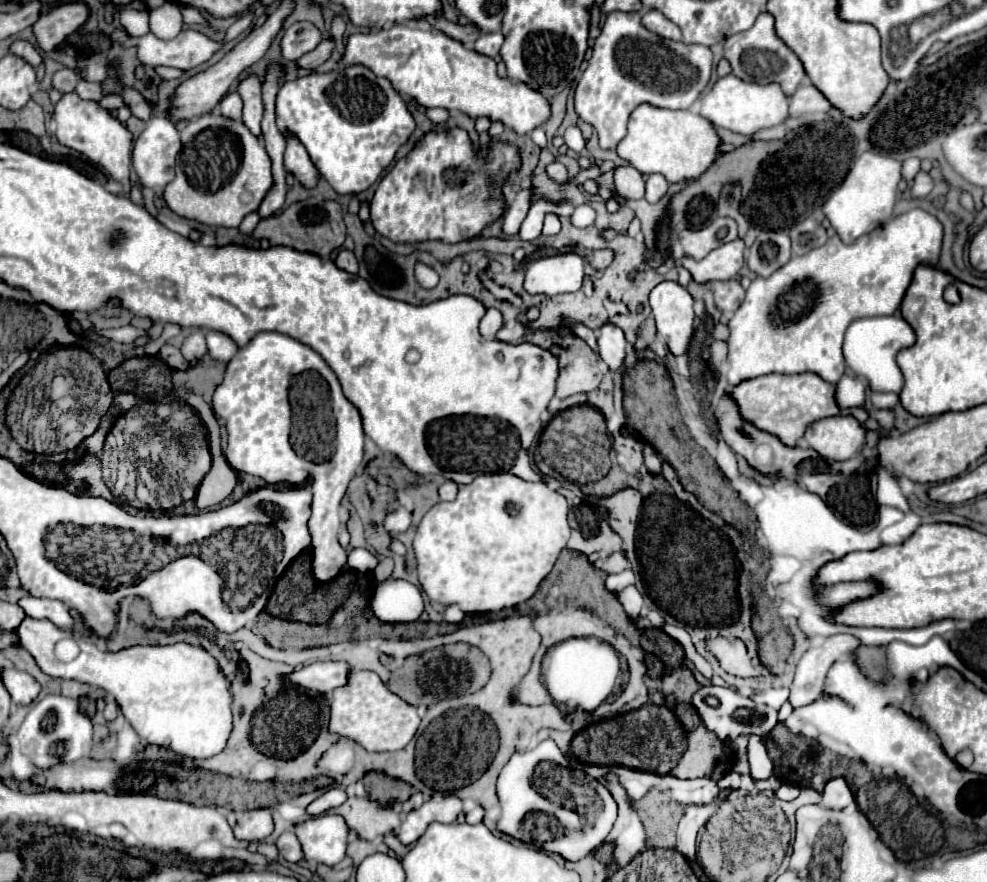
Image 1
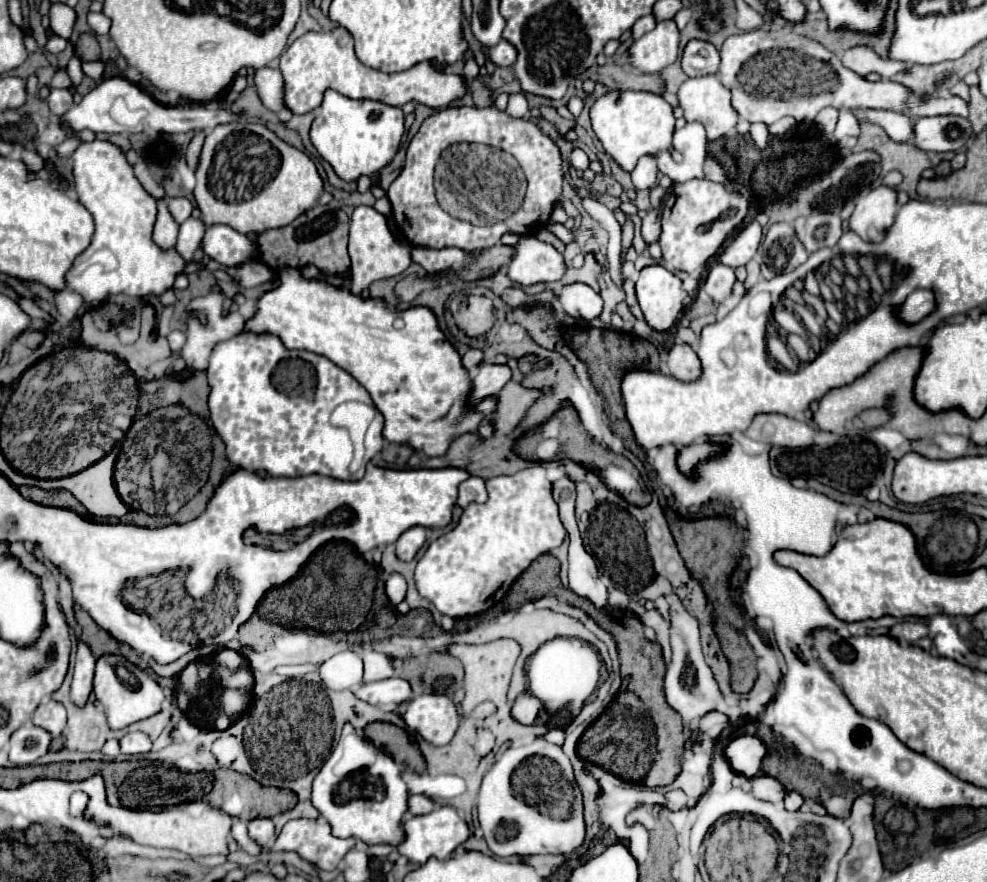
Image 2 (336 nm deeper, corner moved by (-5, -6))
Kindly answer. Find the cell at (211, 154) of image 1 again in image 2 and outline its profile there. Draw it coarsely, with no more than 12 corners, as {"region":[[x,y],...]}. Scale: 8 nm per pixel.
{"region":[[248,121],[206,133],[206,225],[286,227],[324,191],[314,161]]}

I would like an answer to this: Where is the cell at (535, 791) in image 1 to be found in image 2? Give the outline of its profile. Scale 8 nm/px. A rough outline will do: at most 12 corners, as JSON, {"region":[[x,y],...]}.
{"region":[[542,739],[482,779],[498,857],[572,853],[584,813],[570,759]]}

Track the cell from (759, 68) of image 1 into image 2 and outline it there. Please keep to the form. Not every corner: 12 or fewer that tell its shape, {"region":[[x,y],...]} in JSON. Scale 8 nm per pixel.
{"region":[[788,29],[732,35],[720,81],[772,125],[822,107],[968,117],[956,95],[866,81]]}

